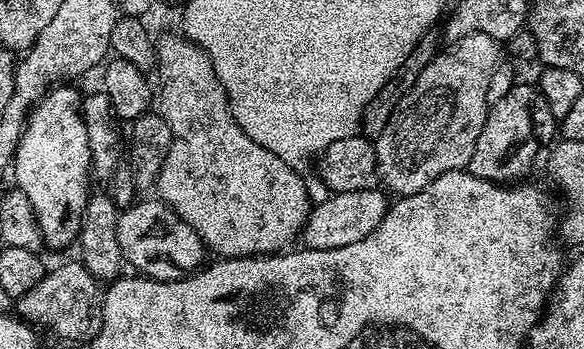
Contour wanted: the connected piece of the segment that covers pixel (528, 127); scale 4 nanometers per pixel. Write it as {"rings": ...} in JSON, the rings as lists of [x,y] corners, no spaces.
{"rings":[[[514,85],[498,102],[486,110],[486,122],[480,131],[480,139],[476,139],[476,151],[472,151],[472,159],[468,172],[474,177],[483,177],[499,183],[514,183],[534,165],[534,156],[540,152],[538,141],[532,135],[532,115],[530,103],[536,96],[535,90],[526,85]]]}

